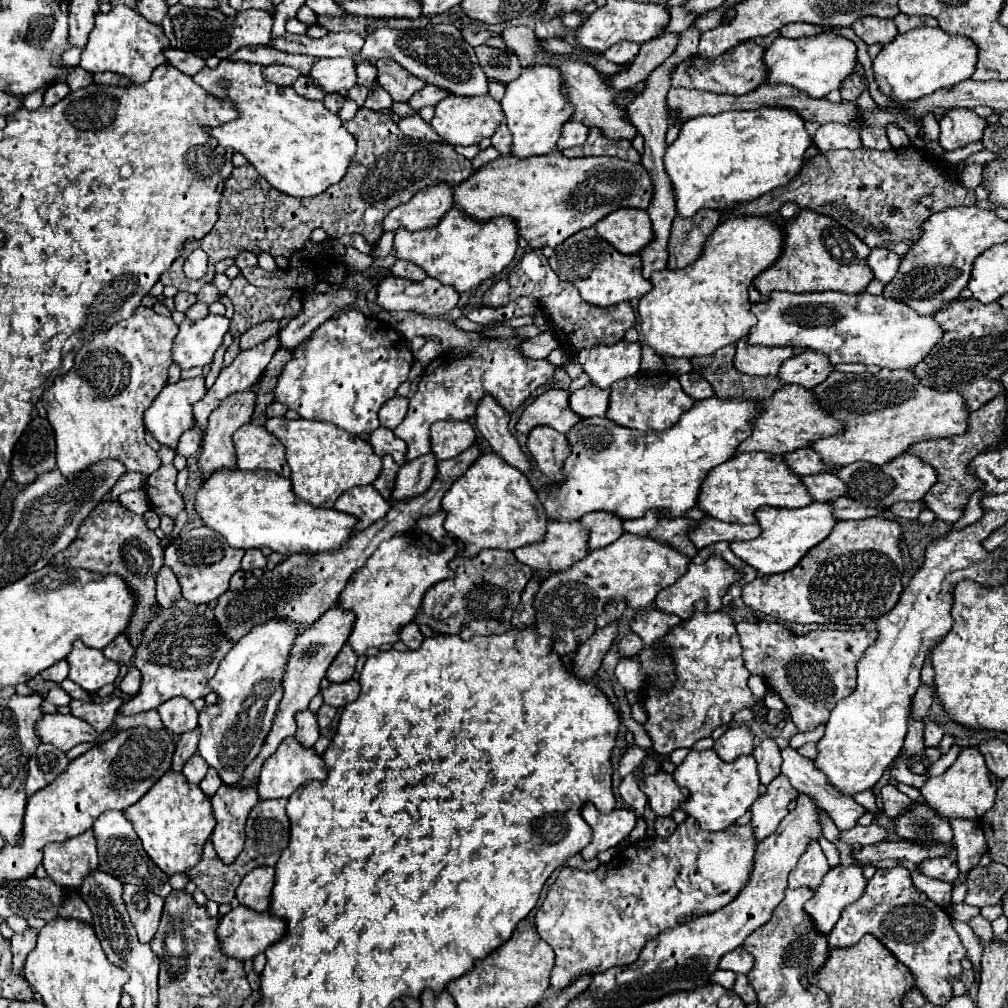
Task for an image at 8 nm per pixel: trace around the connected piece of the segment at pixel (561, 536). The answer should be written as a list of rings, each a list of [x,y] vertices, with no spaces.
[[[550,522],[540,542],[514,550],[514,556],[534,572],[560,572],[588,554],[586,538],[588,534],[578,522]]]

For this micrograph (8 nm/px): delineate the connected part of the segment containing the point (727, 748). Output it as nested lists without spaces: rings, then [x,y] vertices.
[[[730,726],[716,742],[716,754],[724,762],[732,762],[742,754],[750,754],[754,750],[754,734],[746,726]]]

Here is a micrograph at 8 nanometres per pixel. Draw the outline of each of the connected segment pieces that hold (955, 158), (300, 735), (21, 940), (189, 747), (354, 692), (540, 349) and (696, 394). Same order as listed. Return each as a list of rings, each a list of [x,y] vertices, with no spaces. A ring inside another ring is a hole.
[[[982,140],[975,142],[974,144],[958,148],[956,150],[945,152],[944,153],[944,160],[949,163],[960,163],[964,161],[968,156],[981,151],[984,148],[982,144]]]
[[[310,710],[298,714],[296,718],[298,722],[298,730],[296,730],[296,740],[304,746],[304,748],[312,748],[314,742],[320,738],[320,728],[316,724],[316,714],[312,714]]]
[[[28,930],[26,934],[14,934],[10,938],[12,942],[12,972],[20,974],[26,956],[34,950],[36,946],[36,930]]]
[[[200,728],[190,730],[186,734],[180,736],[180,740],[176,742],[176,750],[174,750],[174,758],[172,758],[172,770],[180,772],[182,766],[186,764],[186,760],[190,760],[192,754],[196,754],[196,746],[200,740]]]
[[[348,680],[344,684],[332,684],[330,688],[322,690],[324,704],[334,708],[344,708],[346,704],[354,702],[360,694],[360,684],[356,680]]]
[[[544,332],[536,338],[526,338],[518,344],[518,350],[526,358],[546,358],[554,348],[558,346],[558,340],[552,332]]]
[[[688,372],[688,374],[682,374],[678,376],[680,384],[682,384],[682,390],[692,396],[694,400],[706,400],[706,398],[712,398],[714,392],[712,392],[712,386],[708,380],[704,380],[700,374],[696,372]]]

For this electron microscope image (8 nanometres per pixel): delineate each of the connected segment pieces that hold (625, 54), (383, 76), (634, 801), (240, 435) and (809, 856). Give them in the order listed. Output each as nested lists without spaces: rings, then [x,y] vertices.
[[[616,42],[614,46],[610,46],[610,50],[604,52],[604,56],[610,62],[626,64],[626,62],[632,62],[636,58],[638,50],[640,50],[640,46],[634,44],[634,42]]]
[[[378,60],[376,68],[378,68],[378,84],[396,102],[408,102],[408,98],[424,86],[424,82],[420,78],[414,78],[414,74],[410,74],[408,70],[398,66],[398,62]]]
[[[628,774],[624,780],[622,780],[622,784],[620,784],[620,796],[622,796],[622,800],[624,800],[624,804],[626,806],[630,806],[636,814],[642,814],[642,810],[644,810],[644,806],[646,806],[646,794],[640,790],[640,786],[638,786],[638,782],[634,780],[634,776],[632,774]]]
[[[246,424],[234,434],[236,464],[240,470],[272,470],[284,474],[286,460],[282,444],[264,428]]]
[[[810,840],[798,864],[788,876],[788,888],[816,888],[822,882],[822,876],[830,870],[828,860],[816,840]]]

